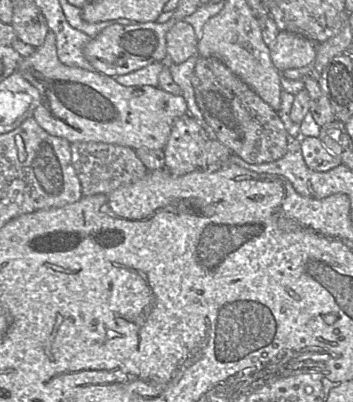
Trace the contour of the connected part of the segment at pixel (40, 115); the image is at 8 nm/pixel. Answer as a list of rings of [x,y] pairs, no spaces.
[[[49,31],[45,37],[45,40],[41,46],[35,49],[35,51],[27,56],[23,57],[19,66],[18,71],[22,74],[22,76],[33,85],[40,93],[40,104],[34,110],[32,117],[37,121],[39,126],[43,128],[47,133],[52,136],[60,137],[66,139],[70,144],[75,142],[102,142],[107,144],[116,144],[120,146],[126,146],[133,149],[139,148],[147,148],[150,150],[159,150],[164,149],[174,121],[187,114],[187,103],[182,95],[173,95],[159,87],[153,87],[149,85],[144,86],[123,86],[119,84],[114,77],[105,75],[98,71],[89,71],[80,67],[67,66],[62,63],[57,54],[57,43],[56,36],[53,31]]]

